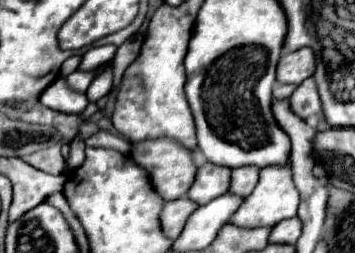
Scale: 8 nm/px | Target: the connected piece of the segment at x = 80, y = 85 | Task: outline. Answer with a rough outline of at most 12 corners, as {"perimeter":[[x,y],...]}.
{"perimeter":[[72,72],[66,78],[70,90],[86,92],[94,72]]}

